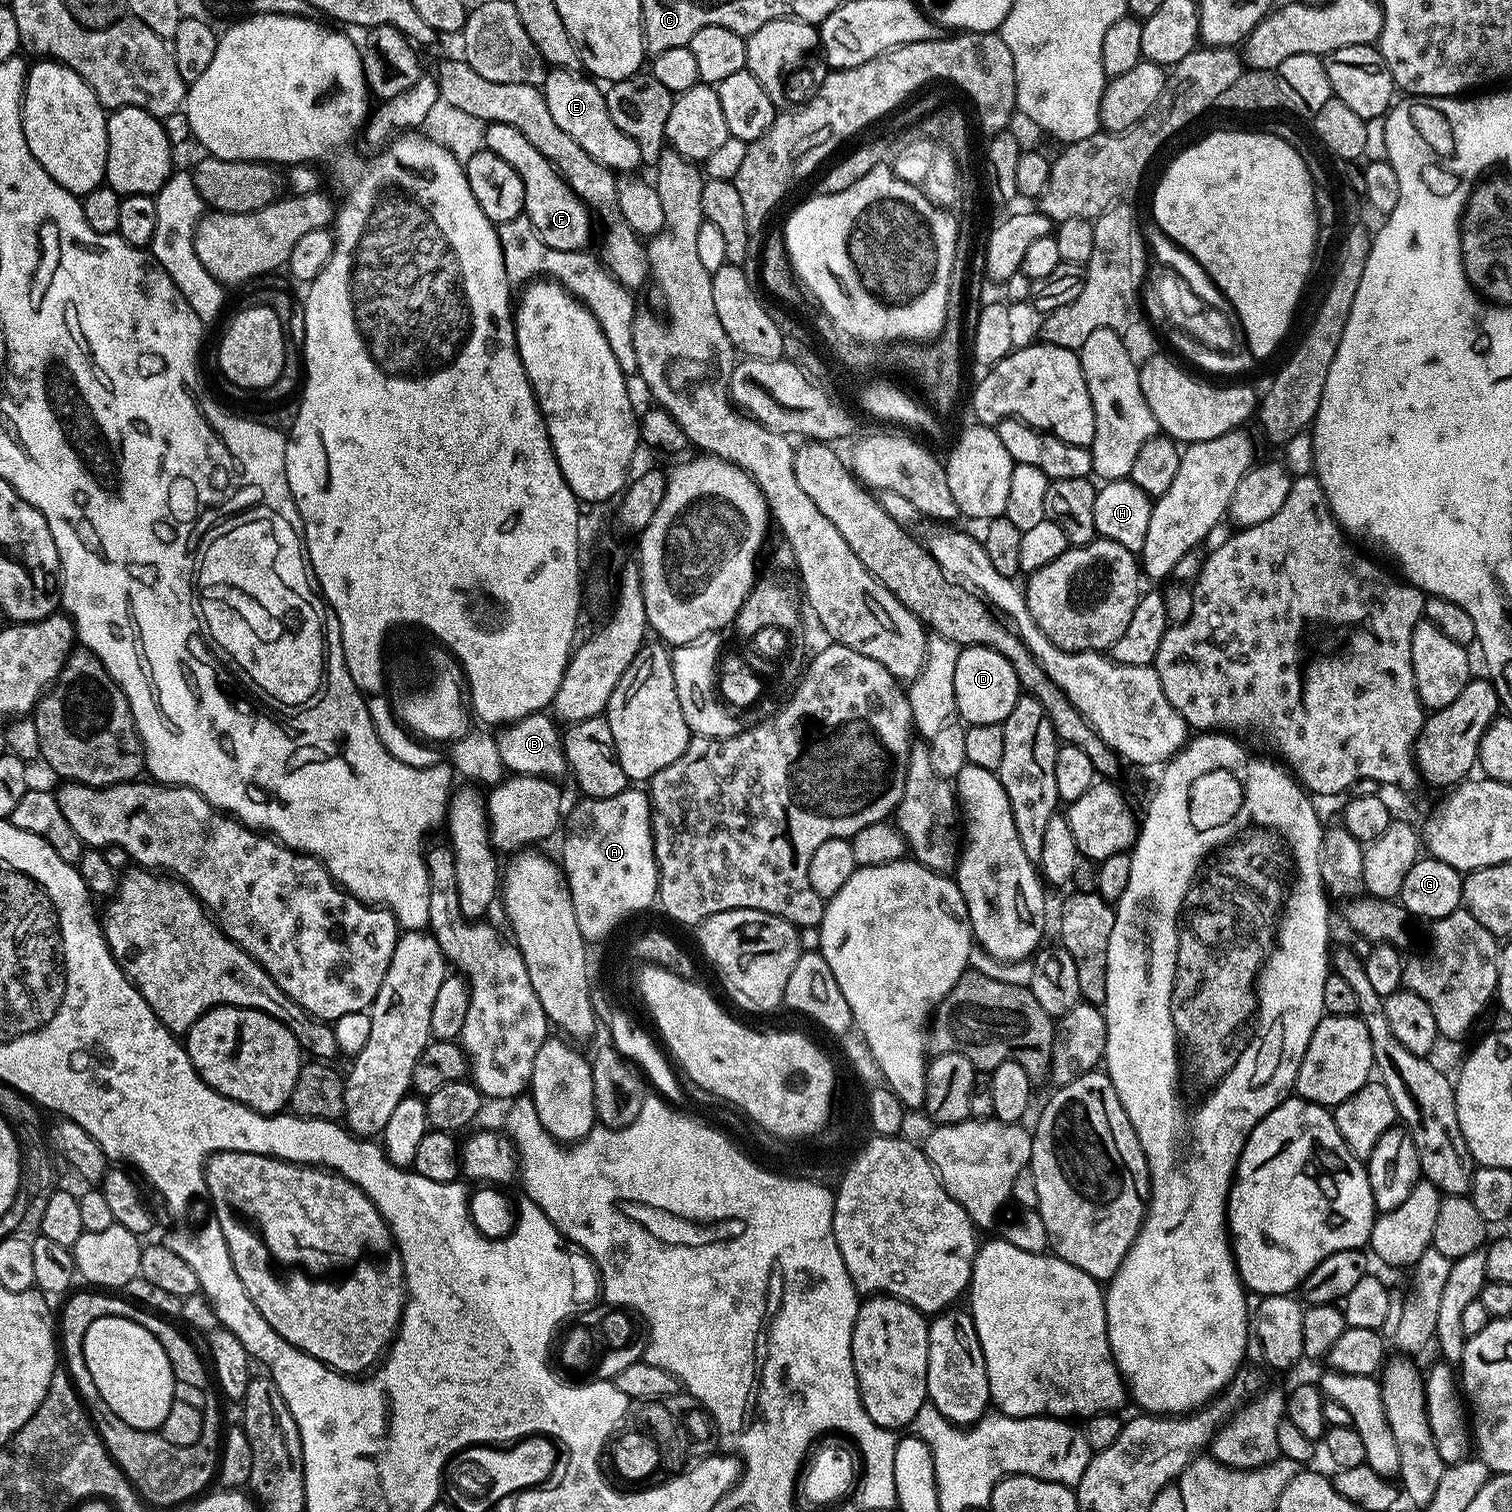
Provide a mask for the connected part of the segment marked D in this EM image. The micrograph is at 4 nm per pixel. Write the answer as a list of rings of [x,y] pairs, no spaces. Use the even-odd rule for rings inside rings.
[[[969,644],[960,648],[954,671],[954,698],[959,719],[965,725],[1003,724],[1020,701],[1022,689],[1014,666],[998,650]]]

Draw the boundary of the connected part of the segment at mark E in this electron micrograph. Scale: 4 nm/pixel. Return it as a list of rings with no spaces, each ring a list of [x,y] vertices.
[[[552,68],[544,79],[542,91],[554,123],[566,130],[566,134],[570,134],[570,138],[590,154],[590,158],[602,162],[602,166],[617,174],[632,174],[637,171],[636,167],[641,167],[638,142],[614,126],[614,118],[610,118],[610,110],[606,110],[604,92],[595,79],[571,68]]]

